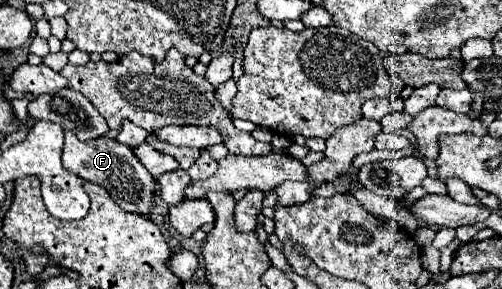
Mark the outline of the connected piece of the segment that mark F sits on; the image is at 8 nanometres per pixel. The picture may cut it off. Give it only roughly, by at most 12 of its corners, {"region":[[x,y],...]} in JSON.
{"region":[[65,132],[63,164],[123,210],[151,212],[155,178],[125,144]]}

